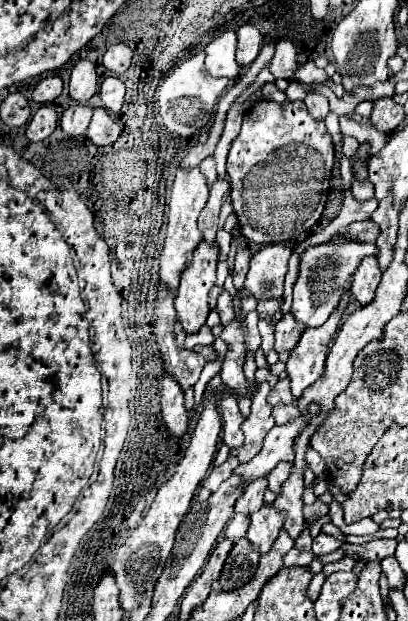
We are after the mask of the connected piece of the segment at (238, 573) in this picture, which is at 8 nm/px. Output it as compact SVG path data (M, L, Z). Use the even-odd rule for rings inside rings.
M246 537L236 541L230 555L226 557L222 575L218 579L222 589L234 591L238 587L244 587L248 579L256 573L258 559L260 559L260 551L256 551L254 545Z

